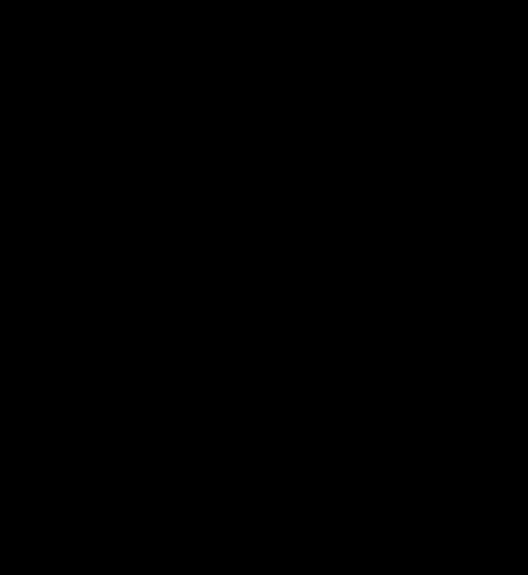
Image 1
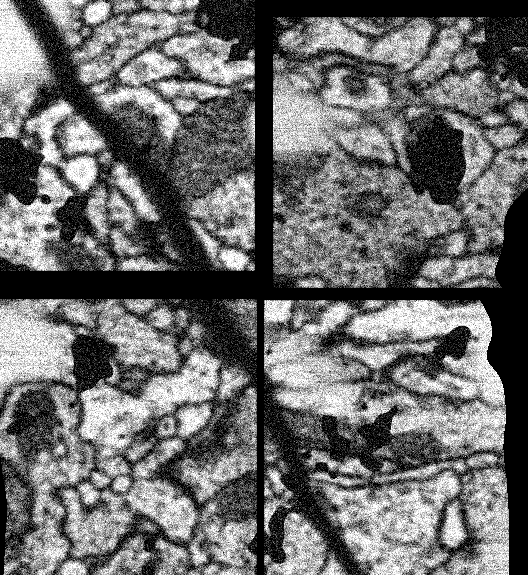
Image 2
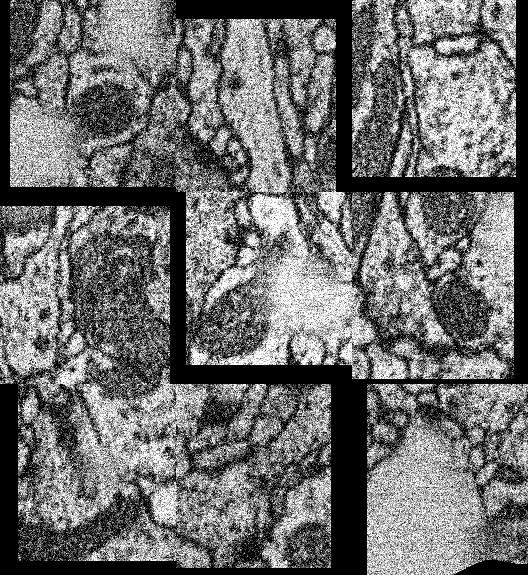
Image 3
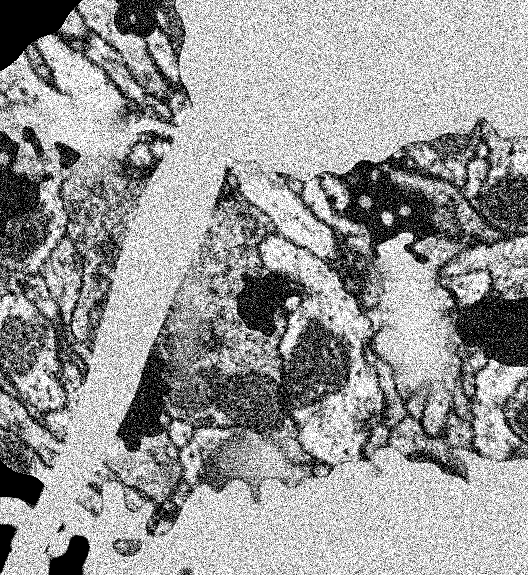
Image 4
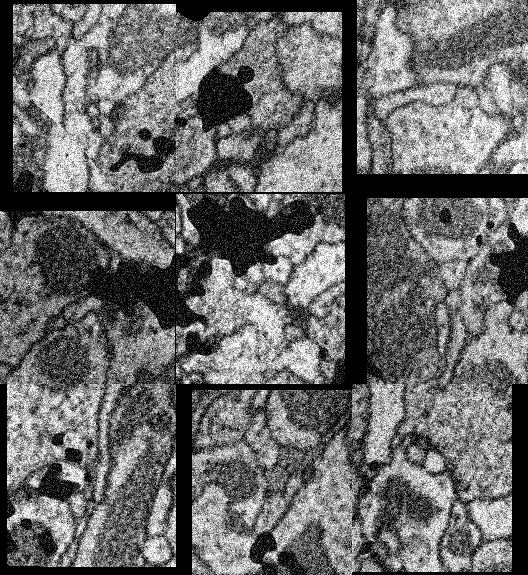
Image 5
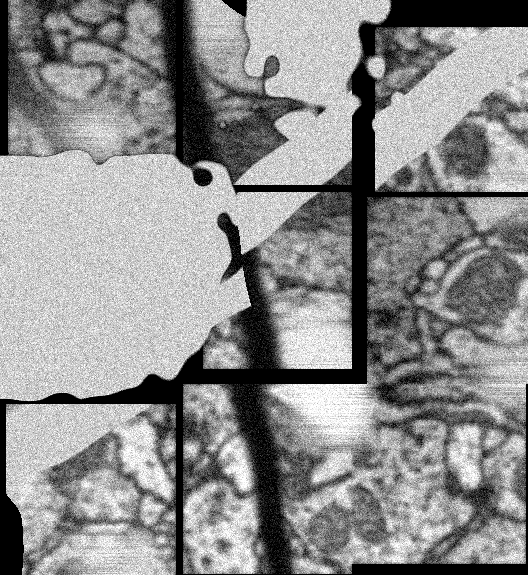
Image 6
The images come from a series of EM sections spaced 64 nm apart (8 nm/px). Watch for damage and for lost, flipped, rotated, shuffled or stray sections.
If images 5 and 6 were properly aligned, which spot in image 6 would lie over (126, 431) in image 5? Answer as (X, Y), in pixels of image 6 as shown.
(408, 398)

